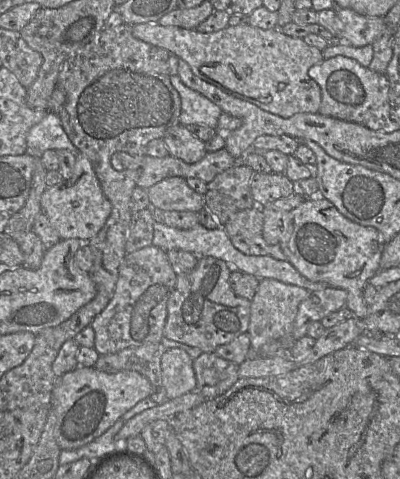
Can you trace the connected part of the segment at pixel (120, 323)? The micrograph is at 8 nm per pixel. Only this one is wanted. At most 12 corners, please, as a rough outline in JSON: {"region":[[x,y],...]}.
{"region":[[153,245],[126,254],[90,324],[99,355],[158,343],[177,276]]}

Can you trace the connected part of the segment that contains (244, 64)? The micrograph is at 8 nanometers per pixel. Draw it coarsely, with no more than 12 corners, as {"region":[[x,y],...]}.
{"region":[[247,23],[132,34],[223,93],[289,118],[319,111],[322,51]]}

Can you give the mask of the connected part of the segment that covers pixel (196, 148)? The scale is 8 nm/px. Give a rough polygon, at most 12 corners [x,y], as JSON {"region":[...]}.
{"region":[[181,124],[162,139],[171,156],[189,164],[208,153],[205,142]]}

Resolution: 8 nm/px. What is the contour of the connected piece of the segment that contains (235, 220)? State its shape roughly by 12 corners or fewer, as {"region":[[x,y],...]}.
{"region":[[255,205],[222,226],[246,255],[269,255],[264,215]]}

